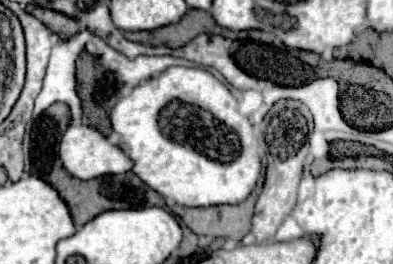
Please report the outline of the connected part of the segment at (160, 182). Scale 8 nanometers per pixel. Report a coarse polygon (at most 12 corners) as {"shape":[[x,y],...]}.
{"shape":[[166,68],[110,112],[180,206],[242,204],[262,162],[232,92]]}

